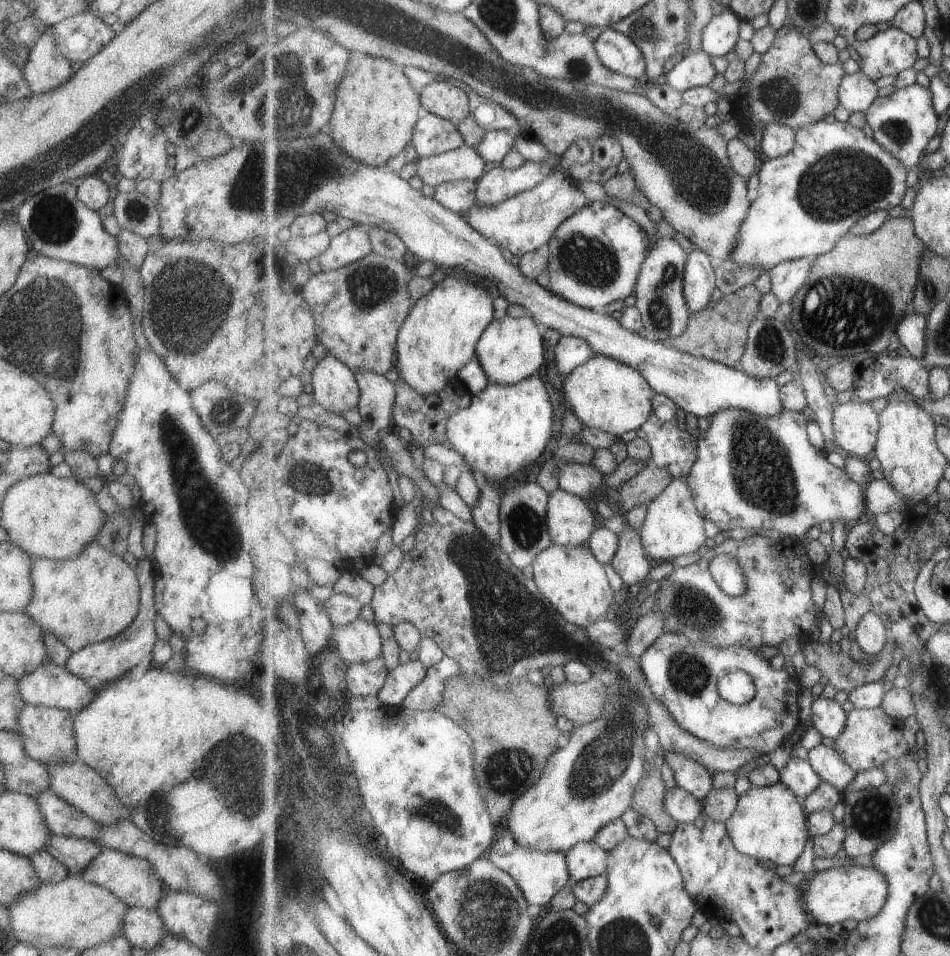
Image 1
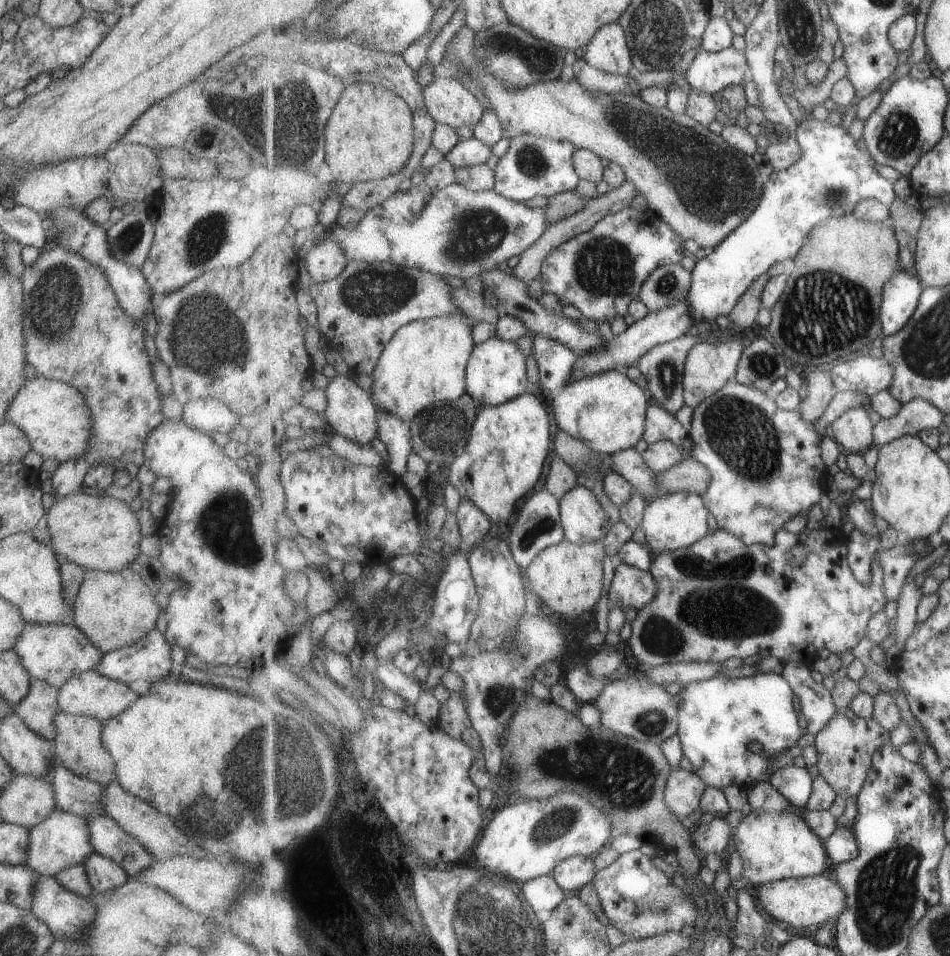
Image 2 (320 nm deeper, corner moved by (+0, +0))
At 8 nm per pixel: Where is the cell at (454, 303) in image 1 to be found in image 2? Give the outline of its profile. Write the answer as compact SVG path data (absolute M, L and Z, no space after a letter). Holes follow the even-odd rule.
M461 314L421 319L399 329L372 372L372 392L378 408L411 423L434 402L461 398L466 393L466 368L476 347L474 324Z

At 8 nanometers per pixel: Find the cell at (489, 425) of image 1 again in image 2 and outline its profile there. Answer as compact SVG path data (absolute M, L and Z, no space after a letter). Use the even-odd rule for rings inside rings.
M523 393L512 401L496 407L482 406L471 427L470 439L465 450L450 466L447 482L459 489L463 499L472 500L496 525L507 524L515 512L515 506L529 492L543 474L543 466L551 452L551 420L543 402L533 394Z

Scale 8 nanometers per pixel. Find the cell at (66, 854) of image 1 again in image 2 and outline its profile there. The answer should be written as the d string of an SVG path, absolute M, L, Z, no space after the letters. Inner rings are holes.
M91 853L82 865L93 893L119 888L129 879L121 866L99 853Z

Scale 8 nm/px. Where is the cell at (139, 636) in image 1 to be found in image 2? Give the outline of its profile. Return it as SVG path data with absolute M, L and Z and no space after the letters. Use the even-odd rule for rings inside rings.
M155 628L149 631L140 641L103 653L95 671L107 678L121 681L128 685L134 680L154 683L155 681L160 681L164 676L169 678L174 675L173 668L170 644L165 640L164 635L160 634Z

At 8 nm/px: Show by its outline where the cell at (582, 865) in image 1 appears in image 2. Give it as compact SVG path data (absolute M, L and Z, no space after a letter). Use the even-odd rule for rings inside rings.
M575 855L560 862L551 873L563 890L577 894L585 884L593 882L598 870L594 856Z

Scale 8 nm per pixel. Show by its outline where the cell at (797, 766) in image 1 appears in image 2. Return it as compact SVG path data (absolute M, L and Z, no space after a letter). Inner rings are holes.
M785 766L774 772L771 783L792 802L794 809L797 811L807 809L814 791L814 778L811 778L806 767Z

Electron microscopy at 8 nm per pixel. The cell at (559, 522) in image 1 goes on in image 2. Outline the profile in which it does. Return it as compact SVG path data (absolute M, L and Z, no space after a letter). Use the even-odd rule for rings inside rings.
M578 484L560 499L560 505L567 541L577 544L599 541L614 525L590 486Z

